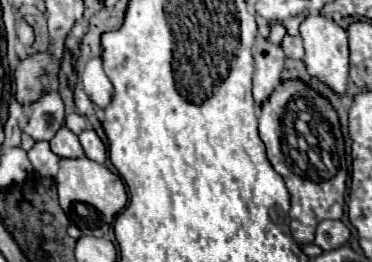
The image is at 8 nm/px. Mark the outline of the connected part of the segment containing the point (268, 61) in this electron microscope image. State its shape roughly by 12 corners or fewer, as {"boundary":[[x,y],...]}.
{"boundary":[[258,17],[252,47],[254,99],[262,103],[282,77],[282,47],[268,39],[272,23]]}

